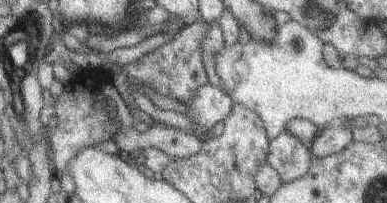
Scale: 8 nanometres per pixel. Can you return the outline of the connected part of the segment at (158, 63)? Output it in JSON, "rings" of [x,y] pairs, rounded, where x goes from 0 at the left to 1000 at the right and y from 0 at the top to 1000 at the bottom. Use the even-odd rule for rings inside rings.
{"rings":[[[501,103],[470,123],[460,153],[439,172],[429,212],[419,212],[408,241],[372,261],[346,310],[320,320],[274,320],[269,340],[207,340],[196,369],[181,379],[181,399],[165,419],[165,438],[140,478],[134,547],[145,586],[145,626],[124,635],[124,734],[129,734],[129,793],[155,872],[171,833],[176,793],[212,734],[212,724],[253,724],[269,714],[269,695],[295,695],[295,665],[305,655],[305,596],[289,586],[289,547],[305,537],[300,507],[284,507],[284,478],[264,468],[264,419],[284,399],[284,340],[305,340],[320,369],[320,399],[346,458],[372,458],[372,429],[398,448],[398,468],[444,478],[465,507],[486,507],[486,488],[501,488],[506,448],[532,419],[532,360],[517,310],[517,251],[512,212],[527,163],[527,113]]]}

